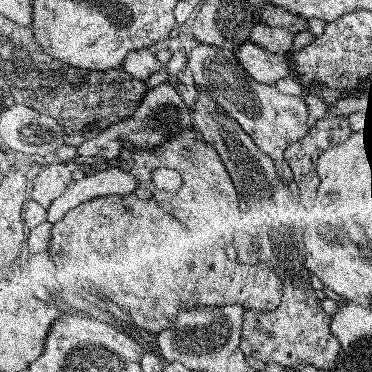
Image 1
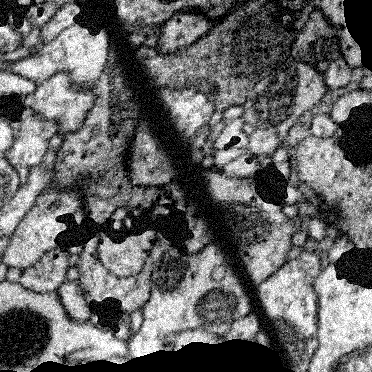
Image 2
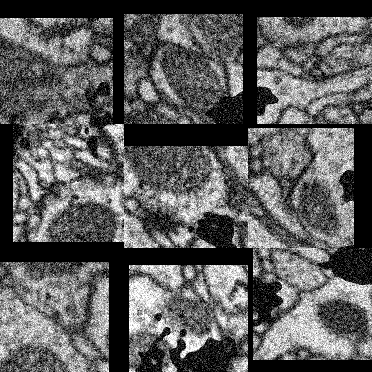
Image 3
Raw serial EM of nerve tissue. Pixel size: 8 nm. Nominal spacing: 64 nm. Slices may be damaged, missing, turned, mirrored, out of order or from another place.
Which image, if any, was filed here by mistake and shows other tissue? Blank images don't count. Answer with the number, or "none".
none

